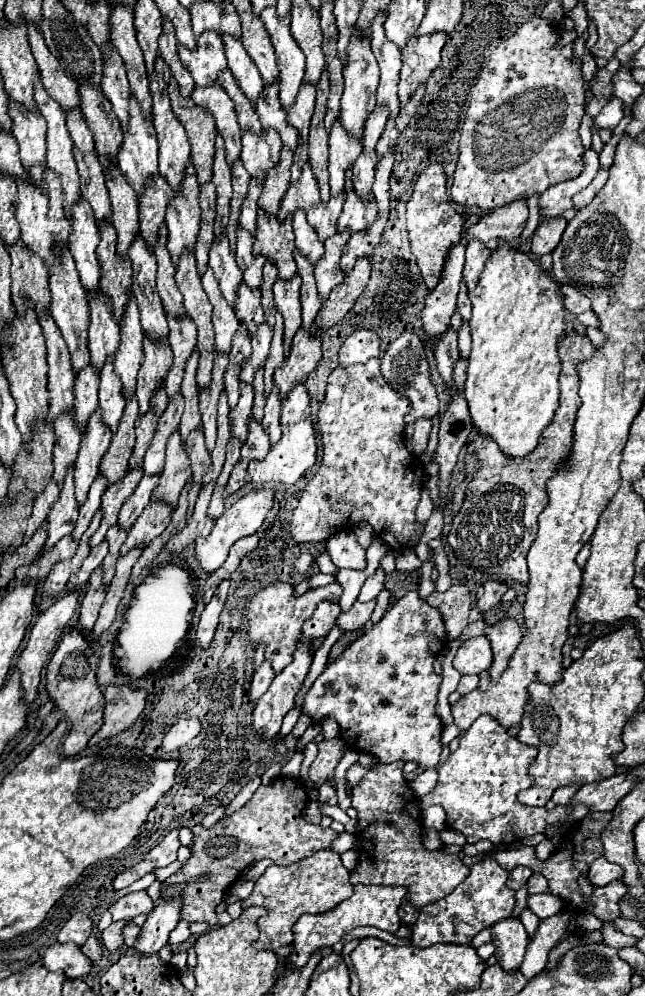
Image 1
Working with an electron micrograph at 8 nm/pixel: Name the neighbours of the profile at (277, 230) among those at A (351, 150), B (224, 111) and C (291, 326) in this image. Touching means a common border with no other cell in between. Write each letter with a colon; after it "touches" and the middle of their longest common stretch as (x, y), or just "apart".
A: apart
B: apart
C: touches (287, 280)

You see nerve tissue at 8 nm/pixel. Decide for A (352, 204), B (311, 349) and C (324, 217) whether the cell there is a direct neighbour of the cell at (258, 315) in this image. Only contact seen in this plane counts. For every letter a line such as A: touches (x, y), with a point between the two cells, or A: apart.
A: apart
B: apart
C: apart

